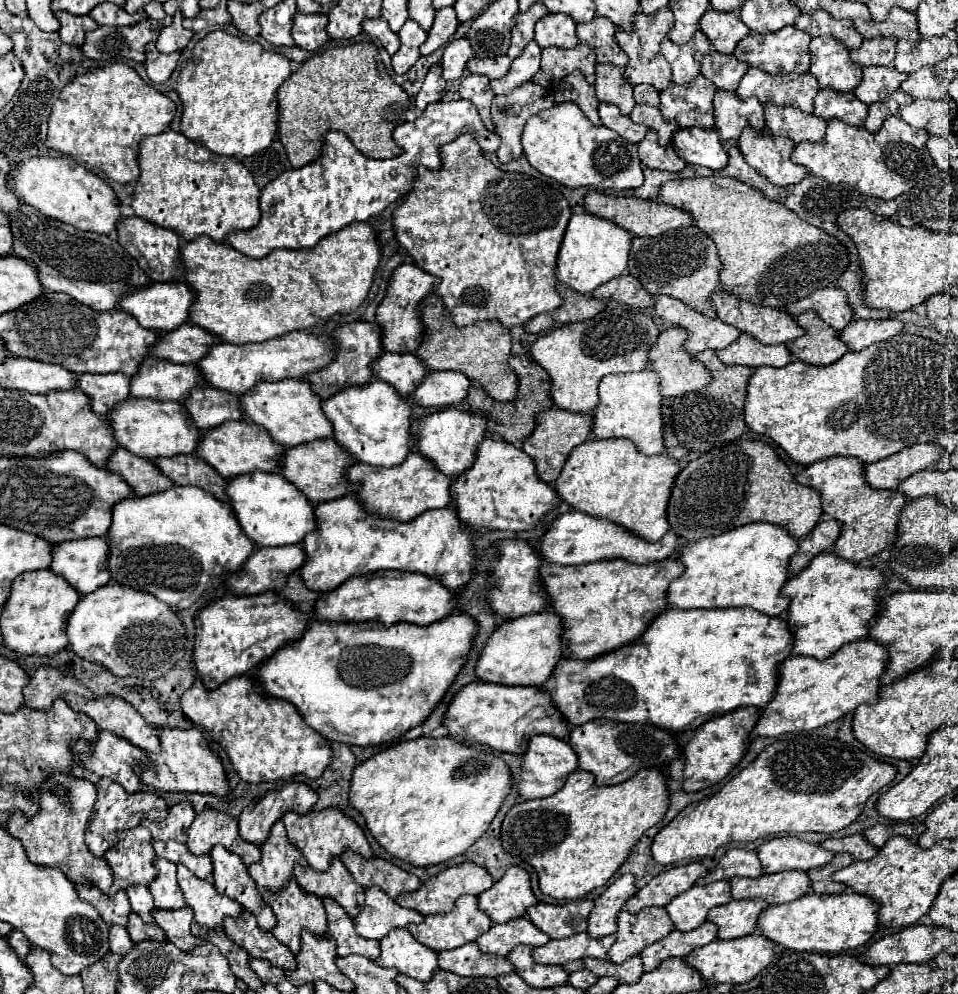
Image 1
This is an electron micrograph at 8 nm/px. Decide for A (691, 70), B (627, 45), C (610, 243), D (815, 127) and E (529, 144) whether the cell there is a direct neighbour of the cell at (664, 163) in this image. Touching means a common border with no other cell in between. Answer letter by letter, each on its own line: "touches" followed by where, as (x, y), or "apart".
A: apart
B: apart
C: apart
D: apart
E: touches (638, 156)

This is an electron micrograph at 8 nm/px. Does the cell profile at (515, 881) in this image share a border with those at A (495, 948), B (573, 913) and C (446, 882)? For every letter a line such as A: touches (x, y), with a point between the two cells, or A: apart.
A: touches (509, 921)
B: touches (530, 906)
C: touches (486, 890)

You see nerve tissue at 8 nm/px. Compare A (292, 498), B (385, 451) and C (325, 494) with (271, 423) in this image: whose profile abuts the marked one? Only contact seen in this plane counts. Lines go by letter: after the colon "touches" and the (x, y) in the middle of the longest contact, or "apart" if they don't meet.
A: apart
B: touches (326, 418)
C: touches (309, 441)

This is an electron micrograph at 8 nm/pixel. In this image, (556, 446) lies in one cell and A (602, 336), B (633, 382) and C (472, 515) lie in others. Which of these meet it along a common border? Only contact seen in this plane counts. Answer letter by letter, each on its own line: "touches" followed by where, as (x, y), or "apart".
A: touches (572, 411)
B: touches (590, 426)
C: touches (535, 467)

